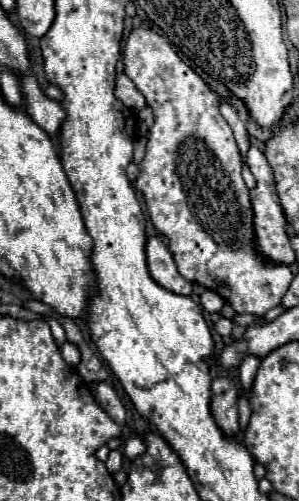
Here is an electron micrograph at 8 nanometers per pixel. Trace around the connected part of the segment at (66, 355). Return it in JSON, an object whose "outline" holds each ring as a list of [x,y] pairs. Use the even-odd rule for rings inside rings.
{"outline":[[[69,341],[61,347],[61,355],[63,355],[63,359],[65,359],[71,367],[77,367],[77,365],[79,365],[79,359],[81,359],[79,349],[77,349],[75,345],[71,345]]]}

